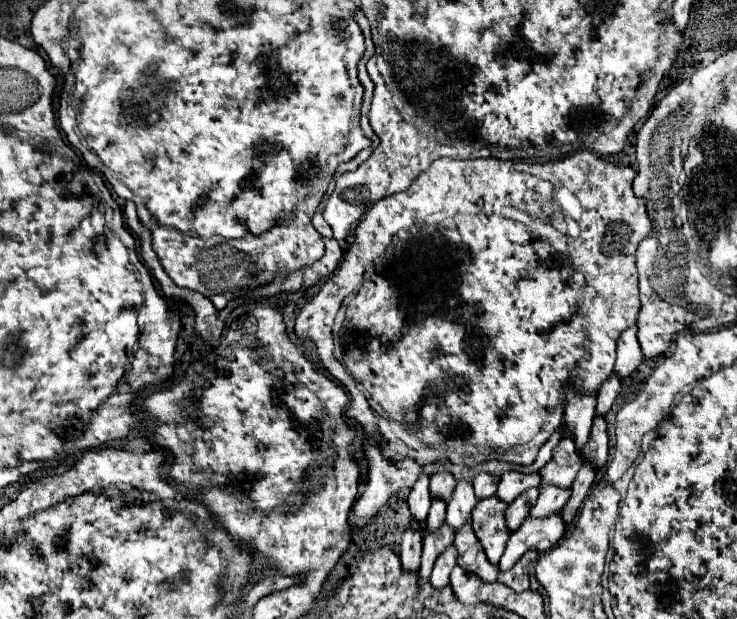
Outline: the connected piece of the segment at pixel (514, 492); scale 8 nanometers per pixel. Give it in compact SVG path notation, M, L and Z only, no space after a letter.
M511 470L511 472L505 472L505 474L501 476L499 488L497 488L497 496L499 496L501 500L505 500L505 502L513 502L521 492L525 492L527 488L539 486L539 484L541 484L539 472L523 474L523 472Z

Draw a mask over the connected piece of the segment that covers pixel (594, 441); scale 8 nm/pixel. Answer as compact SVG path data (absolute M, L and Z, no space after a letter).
M599 414L595 416L591 436L589 436L589 440L587 440L587 444L585 444L585 448L581 452L583 452L585 460L595 462L599 468L607 462L609 438L607 438L607 432L605 432L605 418L603 416L599 416Z

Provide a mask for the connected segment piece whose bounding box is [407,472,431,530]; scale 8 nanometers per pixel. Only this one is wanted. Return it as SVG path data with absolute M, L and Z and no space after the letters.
M421 472L421 476L417 478L415 486L411 488L411 494L407 498L407 504L411 508L413 520L417 520L421 524L421 530L425 526L425 518L431 506L431 494L429 494L429 476L425 472Z

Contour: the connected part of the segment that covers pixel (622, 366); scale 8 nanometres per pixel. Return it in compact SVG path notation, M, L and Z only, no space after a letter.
M637 324L629 326L617 342L617 362L615 362L615 372L619 378L627 378L633 370L637 370L639 362L643 360L641 356L641 344L637 340Z

